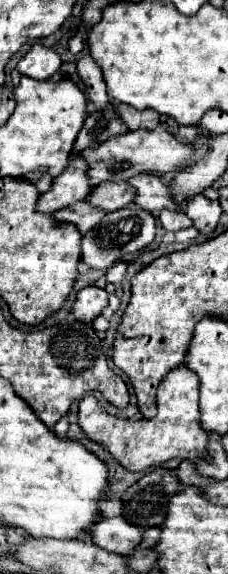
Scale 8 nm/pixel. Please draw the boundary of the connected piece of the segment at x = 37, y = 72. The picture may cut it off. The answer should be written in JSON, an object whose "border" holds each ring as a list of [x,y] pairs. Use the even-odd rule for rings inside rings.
{"border":[[[33,44],[31,50],[17,64],[17,70],[23,76],[31,76],[35,80],[49,80],[59,68],[61,68],[59,54],[43,44]]]}

